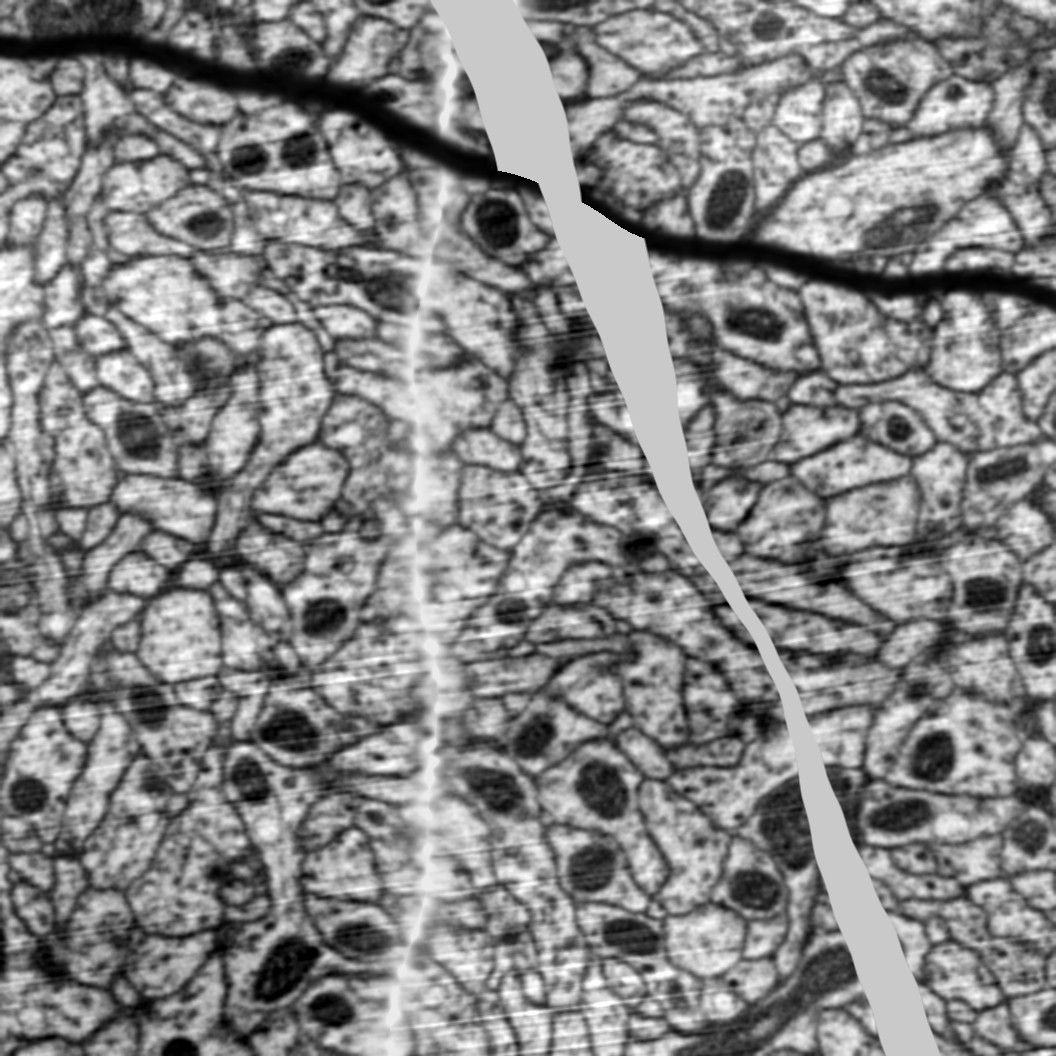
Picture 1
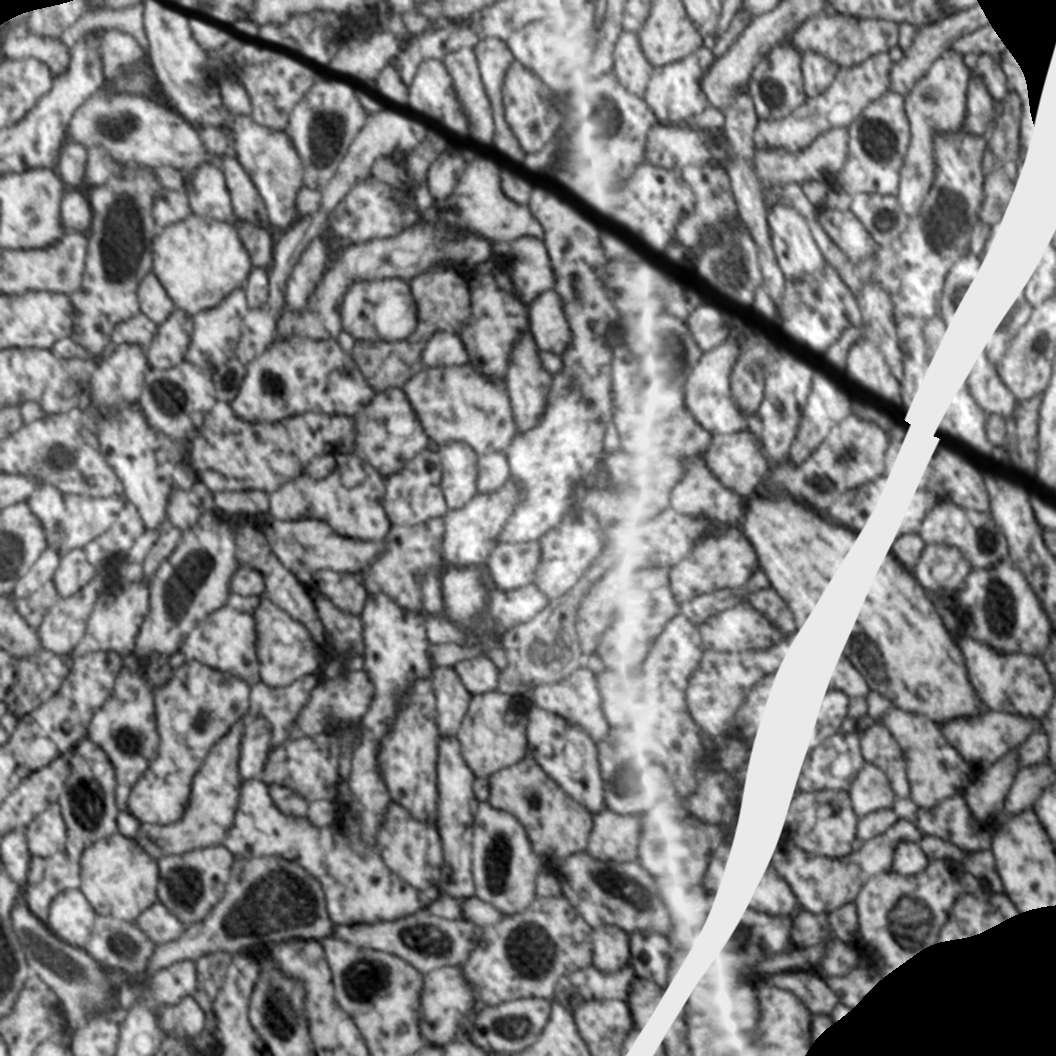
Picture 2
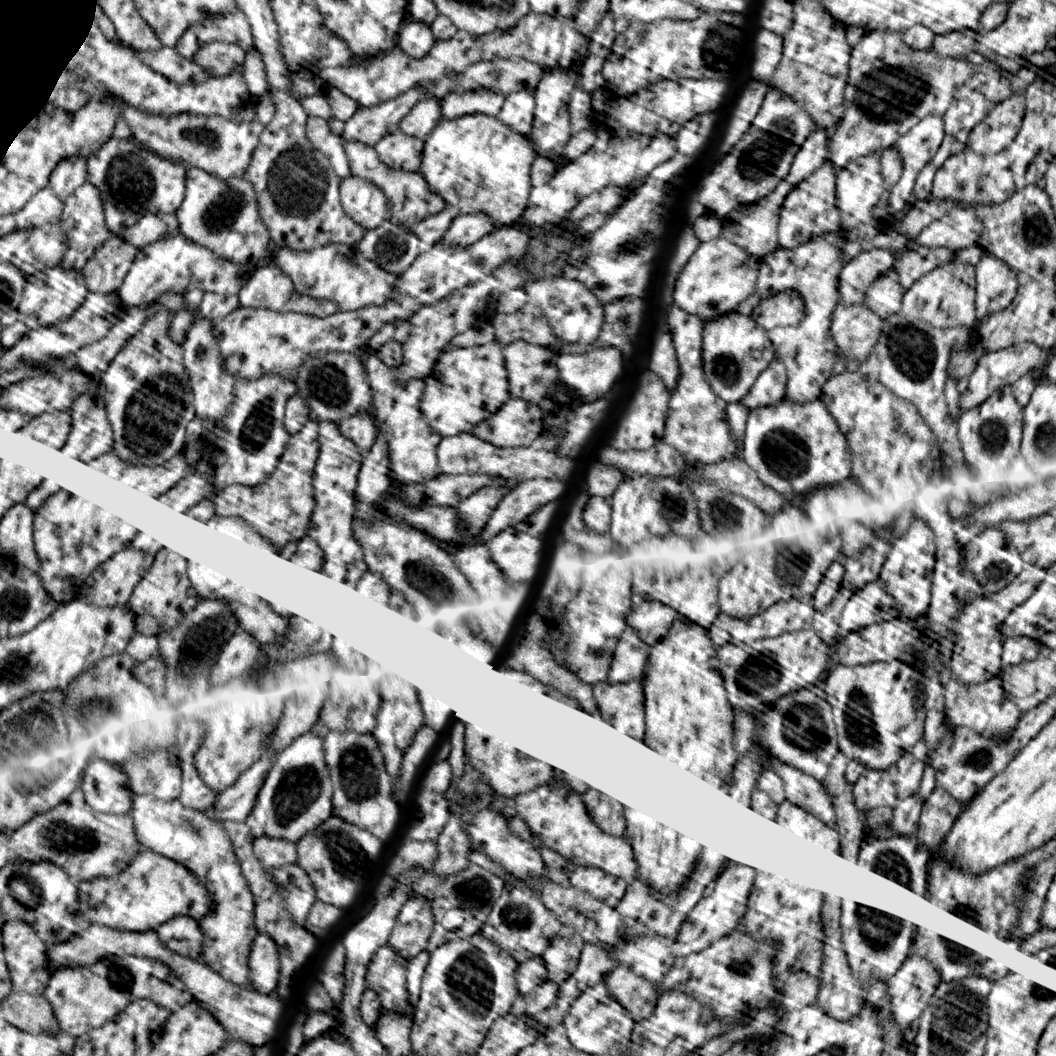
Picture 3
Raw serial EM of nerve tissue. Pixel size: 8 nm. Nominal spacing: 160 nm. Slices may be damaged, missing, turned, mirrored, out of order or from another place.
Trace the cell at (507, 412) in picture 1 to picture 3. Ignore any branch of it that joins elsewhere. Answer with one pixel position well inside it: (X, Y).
(517, 505)

